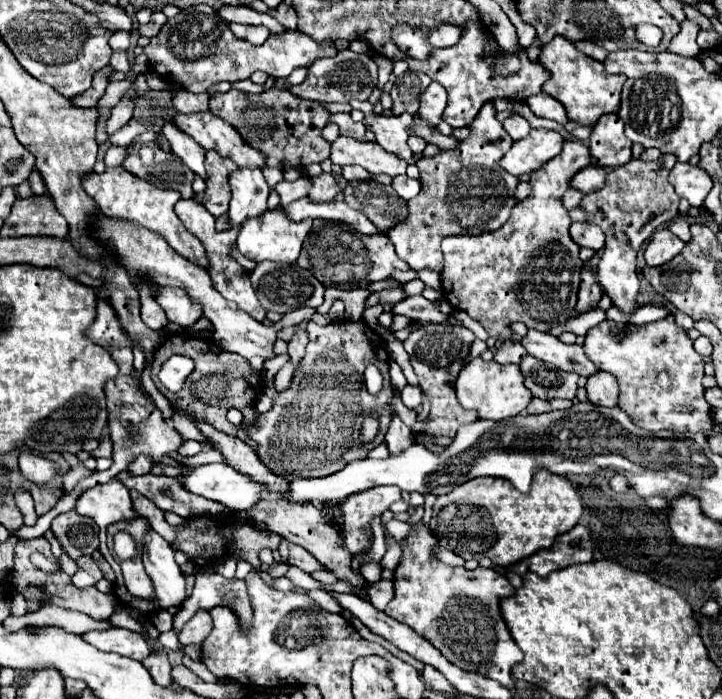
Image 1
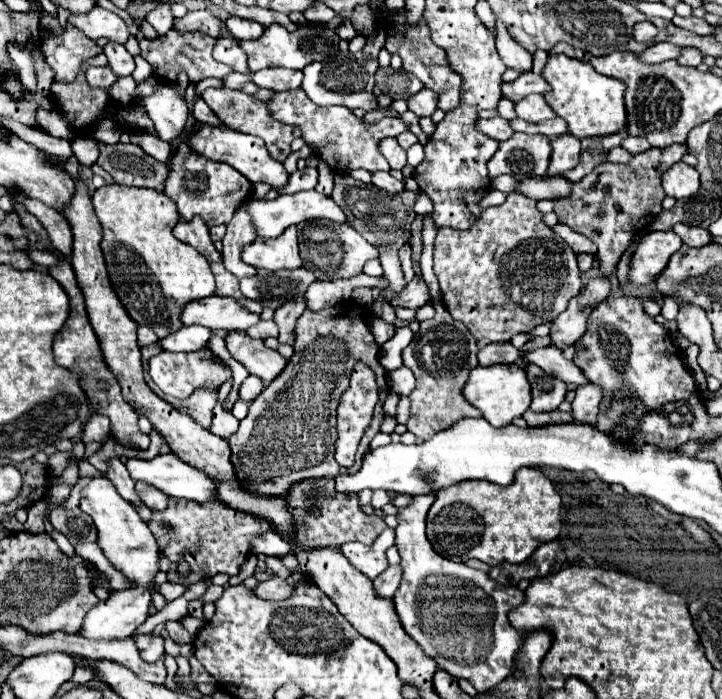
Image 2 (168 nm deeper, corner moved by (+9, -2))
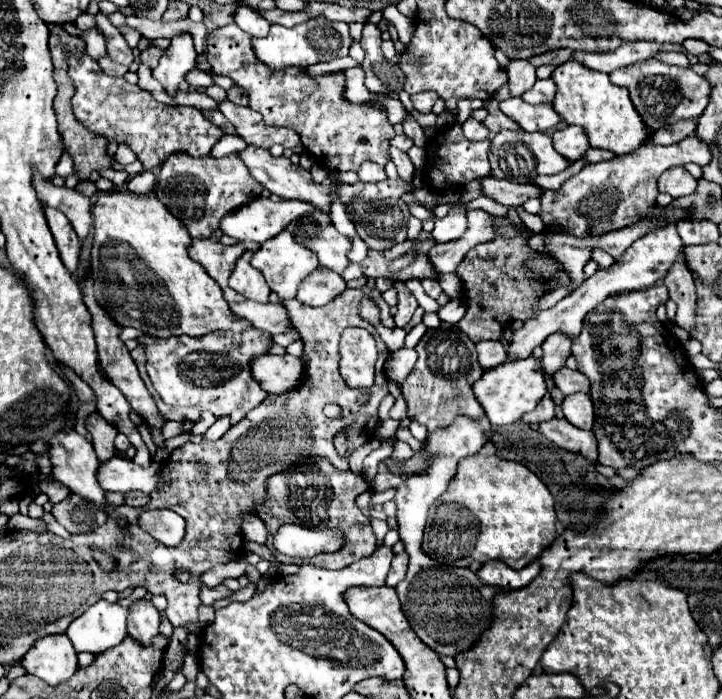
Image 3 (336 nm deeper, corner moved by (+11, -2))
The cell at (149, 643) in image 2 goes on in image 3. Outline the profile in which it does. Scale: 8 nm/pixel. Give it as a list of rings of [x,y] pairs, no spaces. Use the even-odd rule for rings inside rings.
[[[142,598],[132,602],[132,606],[128,608],[128,634],[134,640],[148,646],[152,638],[158,634],[158,626],[160,626],[160,614],[150,600]]]

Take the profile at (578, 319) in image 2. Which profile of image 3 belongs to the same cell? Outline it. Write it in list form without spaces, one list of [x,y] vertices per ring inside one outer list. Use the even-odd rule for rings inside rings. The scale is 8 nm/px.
[[[554,334],[550,336],[544,344],[542,344],[542,366],[544,366],[544,372],[552,378],[560,368],[564,368],[568,356],[570,356],[570,346],[572,346],[572,340],[568,340],[566,336],[562,334]]]

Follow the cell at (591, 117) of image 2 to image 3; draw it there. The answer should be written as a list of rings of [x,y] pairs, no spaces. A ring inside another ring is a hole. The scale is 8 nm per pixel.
[[[572,60],[558,66],[552,74],[552,80],[558,86],[558,92],[554,96],[554,110],[568,122],[582,126],[590,138],[592,148],[610,150],[616,156],[624,156],[626,152],[636,152],[636,148],[644,146],[650,138],[650,130],[644,128],[644,120],[640,120],[640,114],[636,112],[628,90],[614,86],[604,72],[590,70],[582,64],[576,64]]]

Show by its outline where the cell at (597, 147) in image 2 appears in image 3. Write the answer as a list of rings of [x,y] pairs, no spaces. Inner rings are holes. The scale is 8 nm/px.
[[[576,160],[572,166],[568,166],[564,172],[558,174],[550,174],[550,176],[536,176],[532,180],[532,184],[536,184],[542,190],[558,190],[562,186],[564,180],[568,180],[570,176],[574,176],[578,170],[582,170],[586,166],[586,160]]]

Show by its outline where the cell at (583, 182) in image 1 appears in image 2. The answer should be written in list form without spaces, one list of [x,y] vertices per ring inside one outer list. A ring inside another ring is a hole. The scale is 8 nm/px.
[[[552,176],[552,178],[528,178],[528,180],[522,180],[516,190],[526,194],[528,198],[534,198],[534,200],[544,200],[544,198],[558,200],[562,196],[568,196],[572,186],[574,186],[574,182],[566,180],[564,176]]]

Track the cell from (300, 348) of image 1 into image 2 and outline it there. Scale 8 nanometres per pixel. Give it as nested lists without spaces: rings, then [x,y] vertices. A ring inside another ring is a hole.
[[[296,296],[292,302],[286,302],[274,312],[274,322],[280,328],[280,336],[278,336],[280,344],[294,344],[294,328],[304,310],[306,310],[304,296]]]

